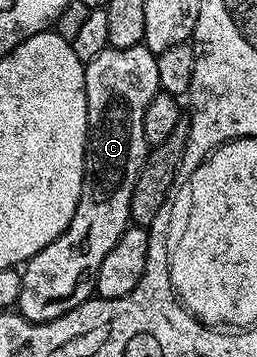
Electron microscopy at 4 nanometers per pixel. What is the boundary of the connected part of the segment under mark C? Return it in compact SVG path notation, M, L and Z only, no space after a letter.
M108 47L99 57L85 64L85 92L89 114L89 142L85 145L85 176L81 186L79 205L75 205L75 217L71 225L51 245L47 245L35 257L24 264L21 271L23 289L19 293L16 310L28 323L49 323L63 317L81 303L89 302L95 291L97 270L103 265L103 257L115 249L121 234L130 226L131 189L135 189L135 177L145 163L147 144L143 137L143 113L147 105L159 94L159 65L157 57L146 47L115 49Z

